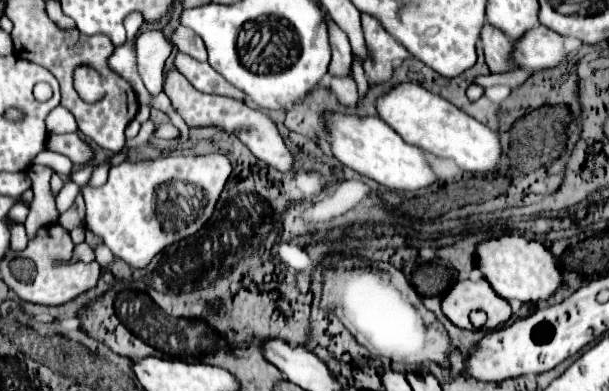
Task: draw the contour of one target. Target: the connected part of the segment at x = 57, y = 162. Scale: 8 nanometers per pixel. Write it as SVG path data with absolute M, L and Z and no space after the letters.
M50 150L40 152L40 154L32 160L32 164L46 164L46 166L54 168L56 174L60 174L62 178L68 178L68 180L70 180L70 176L72 176L72 162L70 162L66 156L54 154L54 152L50 152Z

